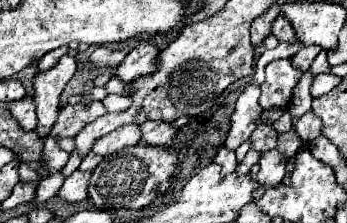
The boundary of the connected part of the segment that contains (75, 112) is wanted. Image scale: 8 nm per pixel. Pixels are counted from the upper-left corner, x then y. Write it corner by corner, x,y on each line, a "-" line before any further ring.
90,94
82,96
82,100
76,106
66,104
62,108
62,112
58,114
58,120
52,128
52,134
56,134
58,138
66,138
66,136
76,136
86,124
94,122
96,118
104,116
108,110
104,108
102,102
92,100

